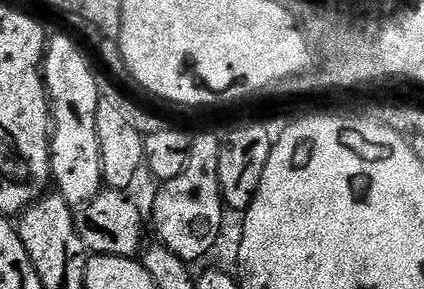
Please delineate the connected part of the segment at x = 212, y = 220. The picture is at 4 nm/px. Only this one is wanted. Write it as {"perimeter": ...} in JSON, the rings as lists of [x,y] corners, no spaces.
{"perimeter":[[[196,135],[192,141],[190,157],[186,161],[186,169],[178,173],[178,177],[165,179],[159,184],[160,192],[152,203],[150,223],[156,226],[155,238],[170,253],[179,259],[193,261],[208,255],[216,238],[220,235],[220,226],[224,223],[226,208],[224,197],[220,193],[218,181],[218,157],[222,139],[216,135]]]}

